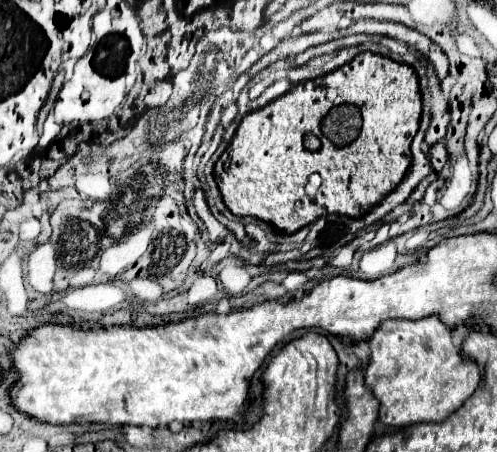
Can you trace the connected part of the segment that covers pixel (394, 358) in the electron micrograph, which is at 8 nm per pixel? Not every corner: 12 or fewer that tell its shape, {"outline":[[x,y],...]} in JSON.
{"outline":[[439,315],[387,319],[365,381],[379,421],[443,421],[479,385]]}

